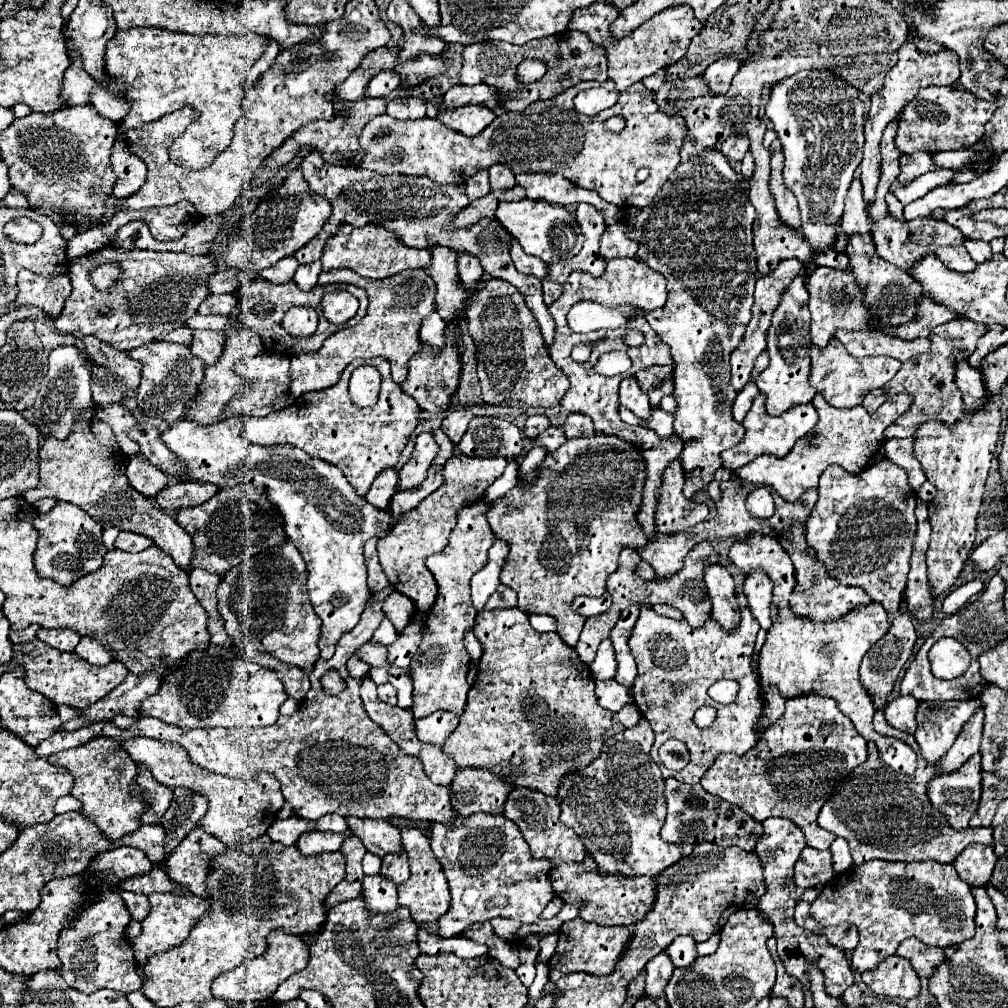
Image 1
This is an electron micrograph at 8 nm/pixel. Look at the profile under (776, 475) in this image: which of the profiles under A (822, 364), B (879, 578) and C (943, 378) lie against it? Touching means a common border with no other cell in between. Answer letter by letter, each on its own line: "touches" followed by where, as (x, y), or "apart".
A: touches (834, 405)
B: touches (840, 466)
C: touches (883, 402)

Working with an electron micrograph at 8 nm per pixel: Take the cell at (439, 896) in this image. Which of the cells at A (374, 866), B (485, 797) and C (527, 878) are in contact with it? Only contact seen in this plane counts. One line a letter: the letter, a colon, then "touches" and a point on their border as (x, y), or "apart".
A: apart
B: apart
C: touches (446, 880)

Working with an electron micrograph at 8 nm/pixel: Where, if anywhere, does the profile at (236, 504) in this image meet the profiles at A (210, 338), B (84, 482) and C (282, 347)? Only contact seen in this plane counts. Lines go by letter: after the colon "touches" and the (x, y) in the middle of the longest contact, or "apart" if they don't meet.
A: apart
B: touches (190, 538)
C: apart

